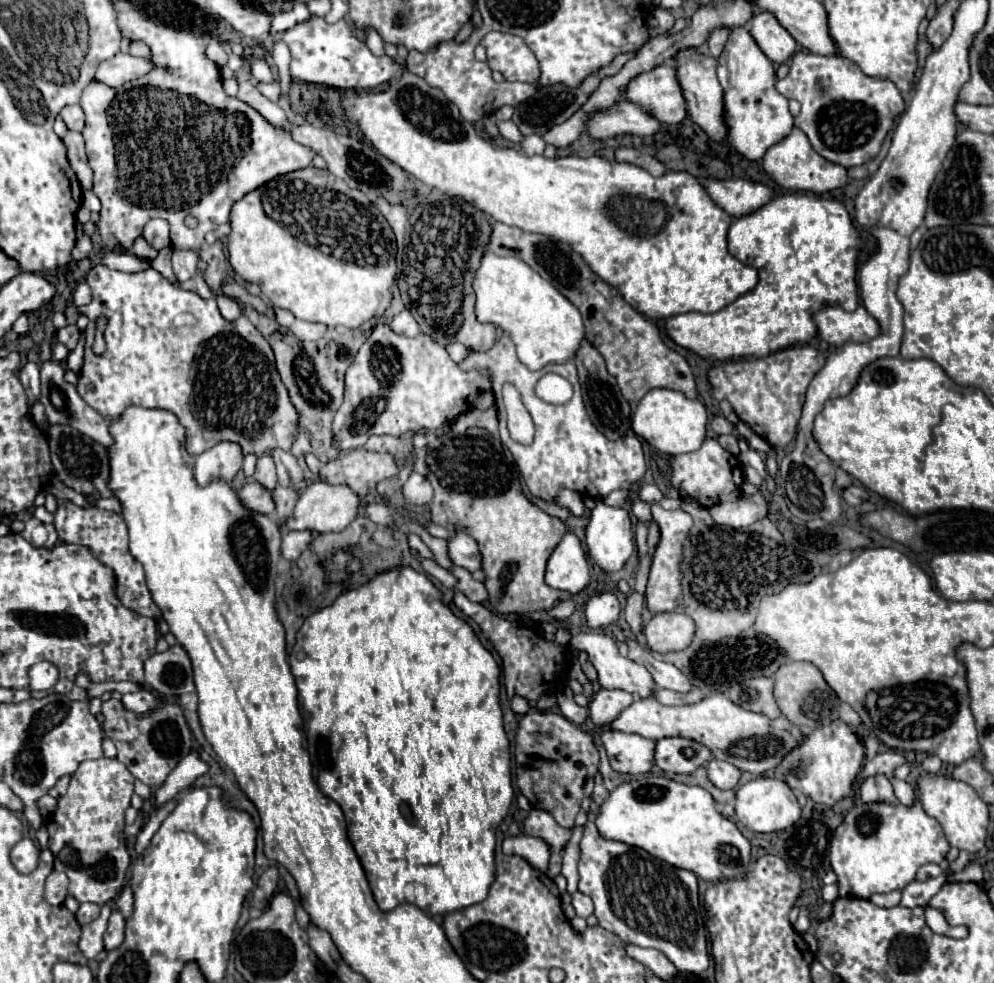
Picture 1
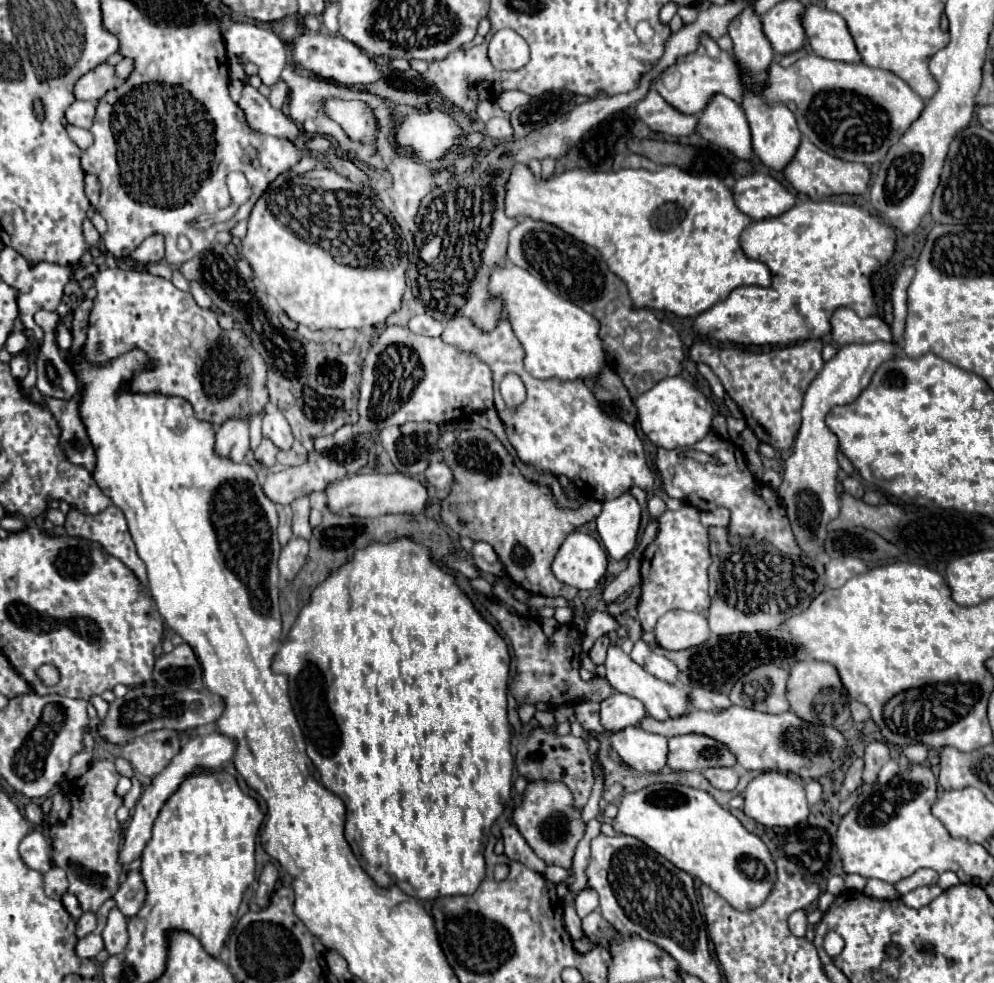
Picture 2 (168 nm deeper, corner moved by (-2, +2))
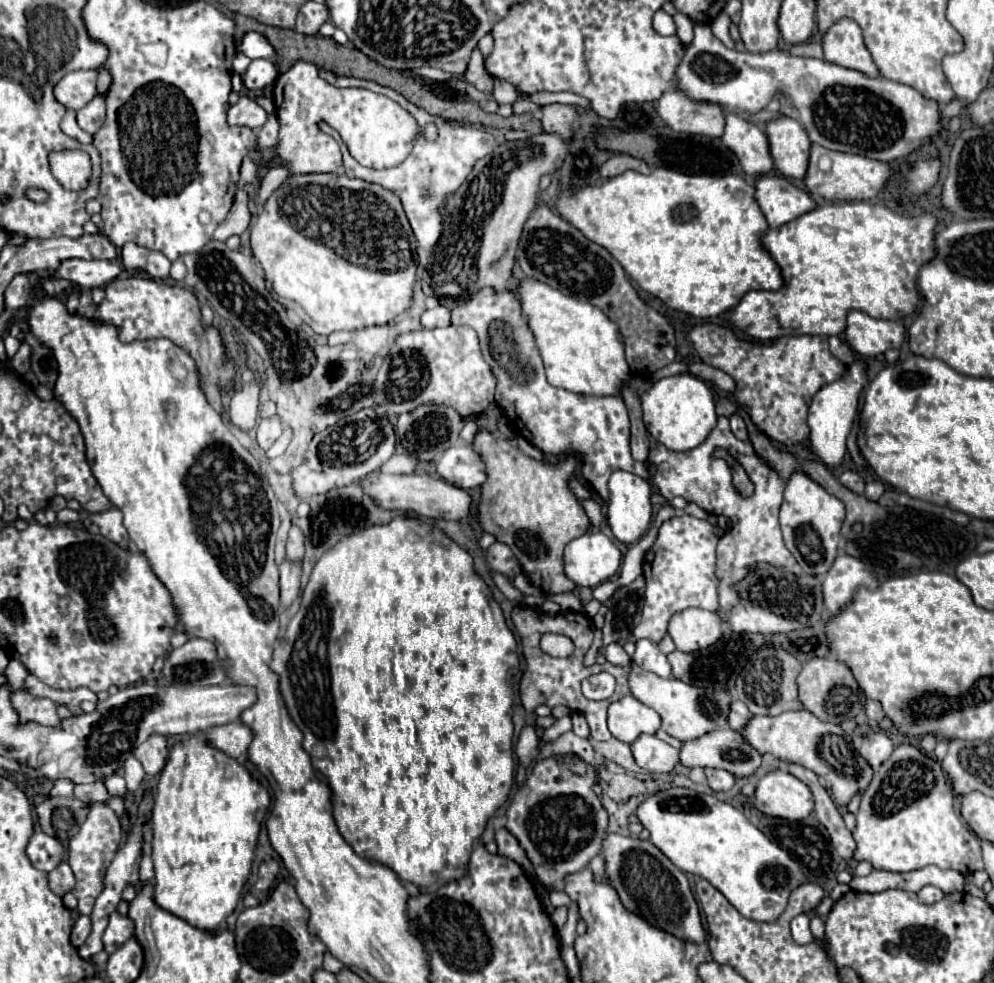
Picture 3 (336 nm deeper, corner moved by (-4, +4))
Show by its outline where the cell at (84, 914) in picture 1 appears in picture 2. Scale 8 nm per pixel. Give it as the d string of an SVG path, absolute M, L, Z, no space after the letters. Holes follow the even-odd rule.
M84 912L84 914L80 916L80 920L76 922L76 936L78 936L78 938L84 938L84 936L90 934L94 928L96 928L96 914Z

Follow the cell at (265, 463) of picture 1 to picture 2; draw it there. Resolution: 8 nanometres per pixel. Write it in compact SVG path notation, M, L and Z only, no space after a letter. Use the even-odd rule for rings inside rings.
M262 438L260 446L254 450L254 456L256 456L256 460L260 464L272 466L276 462L276 452L278 452L278 448L272 444L272 440L270 438Z

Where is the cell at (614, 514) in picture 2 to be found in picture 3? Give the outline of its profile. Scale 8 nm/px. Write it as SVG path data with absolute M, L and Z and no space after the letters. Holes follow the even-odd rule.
M614 472L610 478L606 518L618 542L638 542L652 520L650 484L630 472Z

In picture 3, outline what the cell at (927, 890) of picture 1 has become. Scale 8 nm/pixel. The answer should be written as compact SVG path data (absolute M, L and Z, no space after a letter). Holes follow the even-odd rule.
M924 886L924 888L918 892L918 900L920 900L922 904L934 904L934 902L938 902L942 896L944 896L944 892L940 892L940 888L936 888L936 886Z

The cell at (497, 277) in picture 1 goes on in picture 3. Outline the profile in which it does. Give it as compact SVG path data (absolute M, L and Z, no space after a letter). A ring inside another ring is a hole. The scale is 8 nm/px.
M522 278L518 286L522 316L534 334L536 348L542 356L546 378L552 386L566 388L586 396L612 396L628 378L628 364L624 360L624 344L618 336L618 326L592 304L578 302L548 284Z

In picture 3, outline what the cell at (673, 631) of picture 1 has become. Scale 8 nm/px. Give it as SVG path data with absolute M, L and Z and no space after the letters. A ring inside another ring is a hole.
M686 608L670 618L668 634L674 640L676 650L694 652L720 638L720 618L702 608Z

